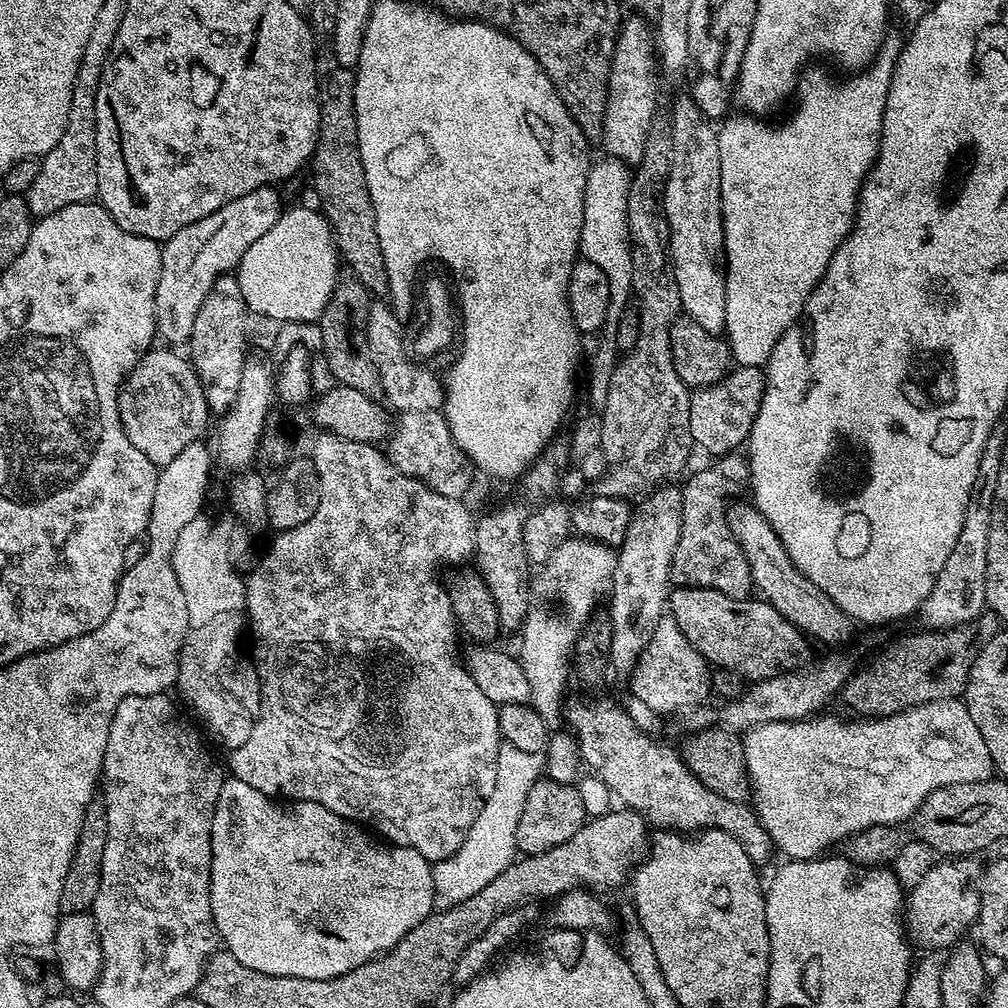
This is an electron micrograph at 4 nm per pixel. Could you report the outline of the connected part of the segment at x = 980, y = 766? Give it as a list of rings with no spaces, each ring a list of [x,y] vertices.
[[[953,698],[953,699],[946,699],[946,700],[936,700],[930,701],[928,704],[918,705],[914,708],[910,708],[907,711],[902,711],[897,713],[896,715],[892,716],[882,716],[879,719],[853,719],[849,722],[847,719],[841,718],[839,720],[836,716],[824,716],[825,714],[816,714],[813,715],[811,718],[805,718],[803,720],[775,720],[774,722],[766,722],[764,724],[760,724],[757,728],[750,728],[743,733],[742,736],[742,743],[744,746],[744,767],[748,769],[748,778],[750,781],[750,800],[751,803],[754,805],[754,811],[756,817],[760,820],[760,825],[766,829],[768,832],[768,837],[772,839],[773,845],[777,849],[780,848],[782,851],[788,855],[788,858],[792,860],[810,860],[816,857],[819,857],[821,854],[827,853],[829,851],[828,848],[831,844],[839,845],[841,841],[845,838],[856,835],[857,832],[864,832],[867,828],[874,828],[877,826],[900,826],[903,825],[903,820],[906,822],[911,821],[915,812],[921,806],[923,800],[926,798],[931,791],[938,787],[946,787],[950,786],[951,784],[956,783],[974,783],[976,781],[985,781],[989,779],[993,775],[994,772],[994,765],[992,763],[992,755],[988,753],[986,750],[986,742],[982,738],[980,731],[976,726],[974,726],[974,722],[970,718],[970,714],[968,713],[968,707],[963,702],[963,699],[960,698]]]

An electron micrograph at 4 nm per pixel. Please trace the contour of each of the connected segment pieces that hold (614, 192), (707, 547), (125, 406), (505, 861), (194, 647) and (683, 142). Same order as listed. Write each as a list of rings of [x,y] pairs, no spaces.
[[[603,158],[591,165],[586,180],[586,194],[584,195],[584,221],[580,231],[579,255],[590,261],[610,282],[609,313],[619,314],[629,307],[633,299],[632,290],[632,238],[628,234],[628,189],[632,187],[632,176],[629,165],[615,158]]]
[[[725,454],[715,463],[705,472],[689,475],[688,485],[683,485],[682,530],[672,559],[671,583],[681,588],[713,588],[735,600],[747,600],[754,592],[752,571],[728,525],[724,499],[735,484],[749,479],[748,461],[740,454]]]
[[[170,348],[151,349],[144,353],[139,363],[129,372],[127,379],[117,393],[117,408],[120,424],[130,438],[130,442],[146,454],[152,464],[161,468],[174,460],[176,453],[181,453],[188,444],[195,443],[201,436],[210,419],[208,403],[204,388],[197,378],[194,367],[189,359],[176,356]]]
[[[501,743],[496,759],[494,794],[485,802],[474,826],[470,826],[460,849],[450,858],[432,864],[434,904],[437,909],[443,910],[458,906],[458,902],[466,902],[466,898],[478,894],[478,890],[483,890],[493,878],[502,874],[502,870],[506,870],[506,866],[512,864],[517,851],[515,827],[518,826],[523,803],[530,788],[536,780],[541,779],[545,768],[544,752],[527,752],[518,750],[518,746],[513,744]]]
[[[243,611],[214,614],[210,622],[201,628],[191,629],[180,649],[180,658],[176,661],[175,687],[180,688],[180,696],[196,711],[196,716],[225,744],[228,750],[242,746],[250,738],[250,730],[256,721],[260,709],[260,679],[255,667],[240,653],[240,635],[246,632],[246,616]]]
[[[690,94],[677,98],[672,110],[674,158],[668,185],[664,191],[664,213],[672,232],[672,271],[676,273],[683,315],[689,316],[702,330],[724,332],[726,322],[726,257],[724,254],[724,207],[720,201],[720,141],[715,127],[703,116]]]

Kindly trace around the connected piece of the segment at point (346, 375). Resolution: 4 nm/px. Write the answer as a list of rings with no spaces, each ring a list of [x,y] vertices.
[[[355,278],[341,279],[332,291],[332,297],[320,315],[320,340],[324,343],[324,360],[332,371],[337,385],[345,384],[350,390],[362,390],[362,394],[376,398],[381,395],[378,370],[368,349],[370,326],[368,326],[368,303],[370,297]]]

